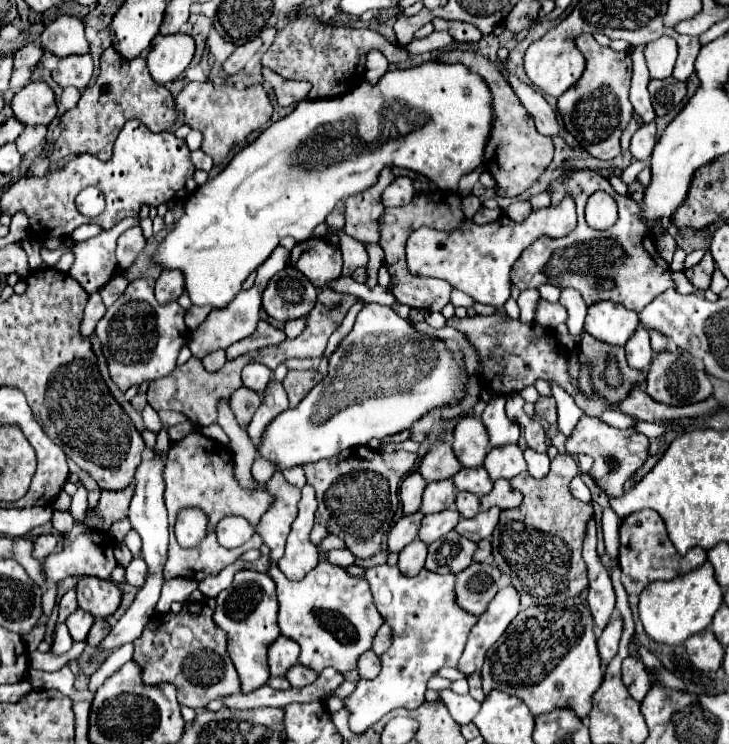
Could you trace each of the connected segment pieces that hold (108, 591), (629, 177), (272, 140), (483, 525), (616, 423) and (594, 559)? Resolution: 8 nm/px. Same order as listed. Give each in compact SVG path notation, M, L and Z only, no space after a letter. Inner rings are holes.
M83 577L77 587L79 607L89 611L93 617L109 617L117 611L121 603L119 587L109 579L99 577Z
M633 161L625 171L623 171L623 175L621 175L621 179L623 179L623 183L627 183L627 185L631 185L635 179L637 179L637 175L639 175L639 171L645 167L645 165L649 165L647 161Z
M429 61L429 63L423 63L423 65L413 67L413 69L387 71L377 85L369 85L367 81L363 81L357 89L353 89L351 93L347 93L343 97L317 99L317 101L303 99L287 117L283 117L277 123L273 123L271 127L267 127L253 143L243 147L217 177L209 179L205 185L201 185L195 191L195 195L191 195L185 201L183 215L175 223L175 229L169 231L165 235L165 239L157 245L157 249L151 253L151 263L156 263L163 269L179 269L185 275L185 289L187 289L193 305L225 307L241 291L241 285L249 277L249 273L255 271L271 255L271 251L279 245L279 241L283 237L293 237L297 243L311 239L315 227L325 221L325 217L335 209L335 205L349 195L355 195L355 193L369 189L377 181L377 175L383 167L411 169L411 171L417 171L417 173L429 177L443 191L457 191L459 179L483 163L483 149L485 149L485 143L489 139L489 133L491 133L491 93L487 91L487 85L483 83L483 79L479 79L479 75L467 71L467 67L463 67L461 63L447 65L447 63Z
M491 507L491 509L487 509L487 511L479 511L479 513L477 513L475 517L471 517L471 519L459 519L455 531L457 531L459 535L471 539L471 541L487 539L487 537L493 533L493 529L495 529L495 525L497 525L497 521L499 521L499 513L501 513L499 507Z
M617 411L603 413L599 419L601 419L601 421L607 421L607 425L613 425L613 427L633 427L633 425L637 423L637 419L627 417L627 415L623 415L623 413L617 413Z
M591 519L591 523L587 523L587 537L583 543L583 559L587 563L589 569L589 609L593 615L595 625L603 631L613 615L615 609L615 591L609 579L607 569L601 565L599 555L595 551L597 545L597 537L595 537L595 519Z

